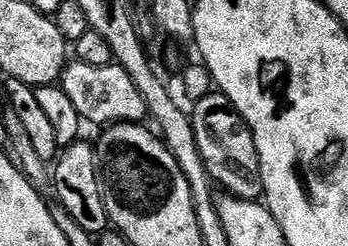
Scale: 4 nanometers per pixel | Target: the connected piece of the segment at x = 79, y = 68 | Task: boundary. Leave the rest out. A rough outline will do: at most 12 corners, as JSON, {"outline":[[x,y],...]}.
{"outline":[[72,61],[61,85],[84,123],[142,123],[147,105],[118,64]]}

